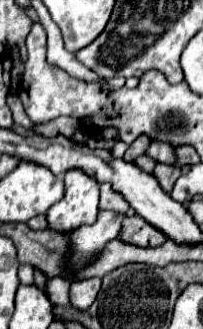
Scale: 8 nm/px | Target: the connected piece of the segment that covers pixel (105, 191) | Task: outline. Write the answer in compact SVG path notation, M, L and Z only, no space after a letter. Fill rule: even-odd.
M109 183L101 185L101 209L109 209L115 213L125 213L129 209L129 203L111 189Z

